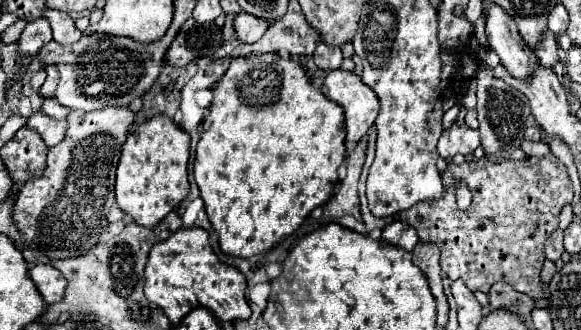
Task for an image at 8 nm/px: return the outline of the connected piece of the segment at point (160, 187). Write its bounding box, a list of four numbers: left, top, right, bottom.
[115,116,189,226]

